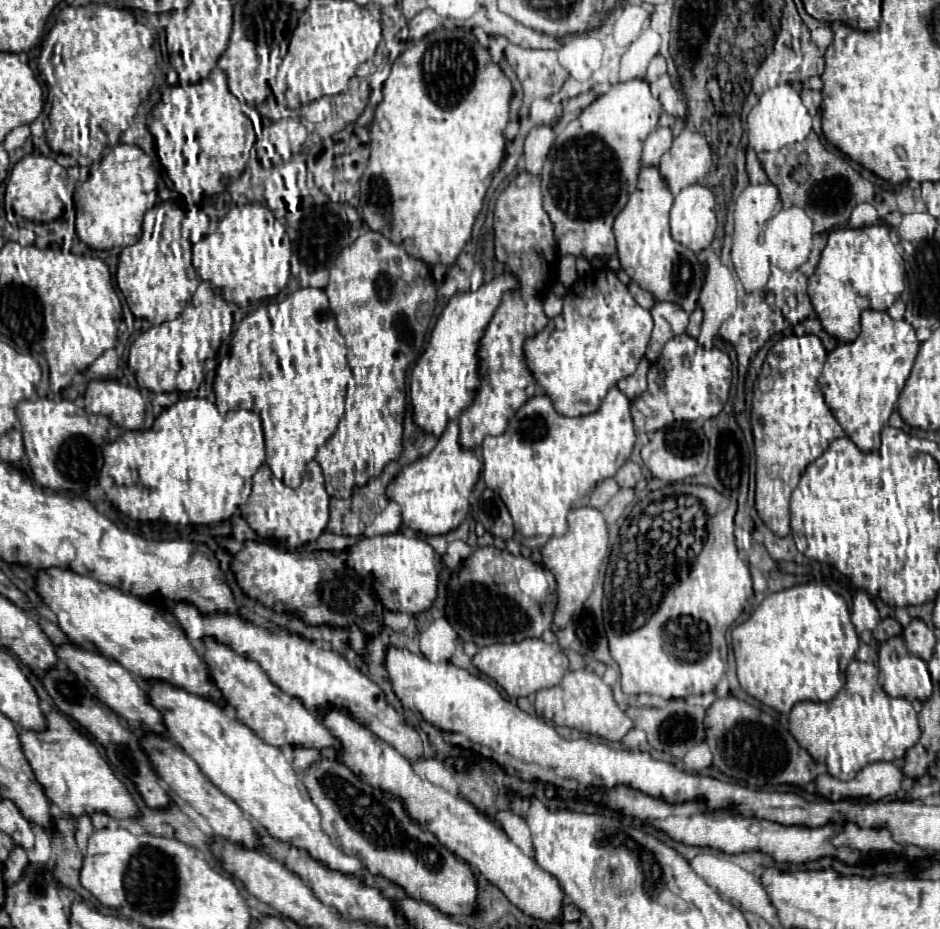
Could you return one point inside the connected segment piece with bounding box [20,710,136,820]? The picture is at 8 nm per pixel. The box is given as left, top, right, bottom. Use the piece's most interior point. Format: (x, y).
(75, 777)

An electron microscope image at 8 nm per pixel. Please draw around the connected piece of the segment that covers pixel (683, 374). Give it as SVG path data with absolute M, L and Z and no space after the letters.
M688 334L670 340L660 358L648 370L648 390L631 402L635 429L650 434L666 424L672 424L674 420L708 420L718 416L730 394L730 364L732 362L724 350L706 350Z

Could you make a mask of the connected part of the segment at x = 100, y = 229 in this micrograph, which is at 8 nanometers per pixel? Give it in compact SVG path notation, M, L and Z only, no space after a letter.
M118 144L90 172L86 192L76 206L76 234L94 250L110 250L114 246L136 244L142 232L142 218L156 204L158 172L150 156L138 146Z

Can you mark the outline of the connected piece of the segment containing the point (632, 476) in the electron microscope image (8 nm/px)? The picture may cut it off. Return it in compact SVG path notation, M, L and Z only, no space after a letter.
M628 460L624 462L624 466L616 472L616 480L620 484L620 488L634 488L636 482L642 478L642 470L636 462Z

